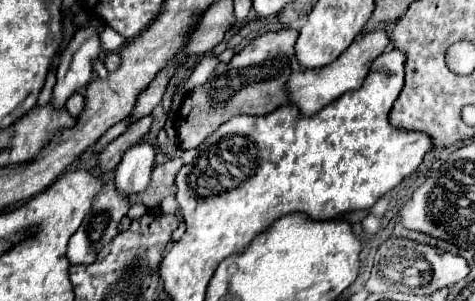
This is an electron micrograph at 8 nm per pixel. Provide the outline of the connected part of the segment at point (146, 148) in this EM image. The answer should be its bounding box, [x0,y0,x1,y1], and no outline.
[113,143,155,197]

